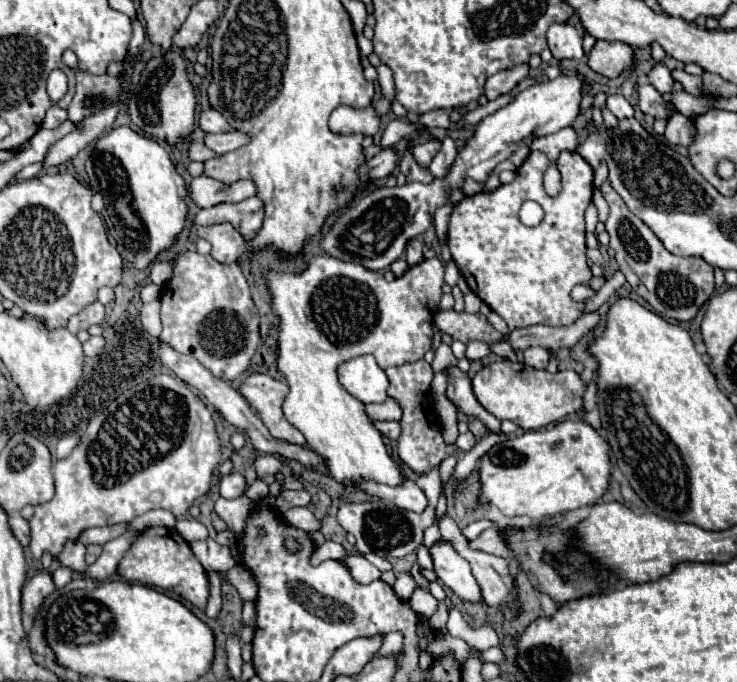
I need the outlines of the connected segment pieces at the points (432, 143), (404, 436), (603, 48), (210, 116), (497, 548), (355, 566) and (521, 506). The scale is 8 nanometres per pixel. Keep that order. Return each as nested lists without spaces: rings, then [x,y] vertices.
[[[429,140],[429,142],[423,142],[423,144],[415,144],[411,146],[411,154],[415,158],[415,162],[423,168],[429,168],[433,156],[439,152],[441,148],[441,142],[439,140]]]
[[[417,360],[415,364],[403,364],[403,366],[393,366],[385,370],[391,386],[387,390],[389,396],[393,396],[401,406],[403,406],[403,418],[401,426],[403,432],[399,436],[399,458],[415,472],[429,472],[433,466],[441,464],[445,458],[455,456],[459,450],[457,444],[447,444],[441,436],[439,420],[435,418],[437,412],[433,410],[431,404],[431,380],[433,380],[433,368],[425,360]]]
[[[597,40],[593,50],[589,52],[587,66],[593,72],[603,74],[607,78],[617,78],[621,72],[631,68],[633,56],[635,56],[635,52],[627,44],[619,44],[619,42],[611,44],[605,40]]]
[[[205,110],[199,116],[199,128],[207,134],[217,134],[217,132],[229,132],[231,126],[223,120],[223,116],[219,116],[219,112],[215,110]]]
[[[489,528],[485,532],[479,534],[479,538],[471,540],[469,542],[469,548],[475,548],[475,550],[481,550],[481,552],[489,552],[489,554],[495,554],[495,556],[503,556],[503,558],[509,558],[511,552],[507,548],[507,544],[503,544],[503,538],[499,534],[499,528]]]
[[[347,556],[339,562],[351,572],[353,580],[359,582],[359,584],[369,584],[369,582],[373,582],[381,576],[381,572],[369,560],[365,560],[363,556]]]
[[[563,420],[555,426],[531,430],[501,444],[495,444],[481,458],[481,502],[495,504],[505,516],[529,516],[539,522],[543,518],[595,506],[609,488],[611,480],[611,446],[609,442],[585,420]]]

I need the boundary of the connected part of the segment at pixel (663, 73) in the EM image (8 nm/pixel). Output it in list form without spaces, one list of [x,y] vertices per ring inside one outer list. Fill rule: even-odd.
[[[655,64],[647,78],[649,78],[649,84],[657,88],[657,92],[661,92],[661,94],[673,92],[673,78],[665,64]]]

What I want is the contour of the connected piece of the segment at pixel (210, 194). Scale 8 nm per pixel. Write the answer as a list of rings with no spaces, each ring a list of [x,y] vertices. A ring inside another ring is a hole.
[[[199,176],[193,178],[189,184],[189,196],[191,202],[199,208],[211,208],[221,202],[241,202],[245,198],[251,198],[255,194],[255,184],[251,180],[239,180],[231,186],[225,186],[213,178]]]

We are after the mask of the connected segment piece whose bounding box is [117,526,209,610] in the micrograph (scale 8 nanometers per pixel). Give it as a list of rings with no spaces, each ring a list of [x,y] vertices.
[[[153,526],[143,530],[137,536],[137,542],[129,548],[129,552],[123,556],[119,562],[117,570],[125,580],[129,582],[139,582],[145,586],[155,586],[161,590],[171,590],[191,602],[195,608],[203,610],[207,606],[209,598],[209,578],[201,562],[195,558],[191,552],[189,544],[177,534],[177,530],[163,528],[163,526]]]

